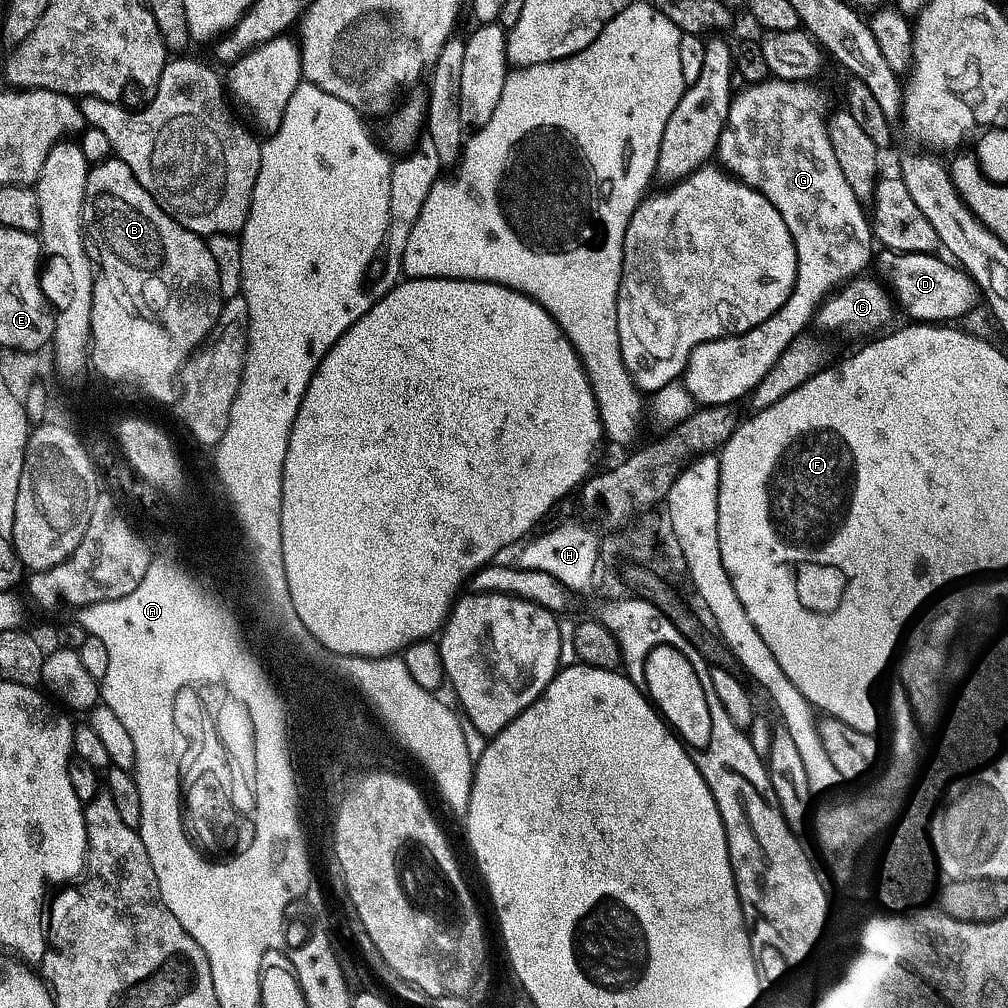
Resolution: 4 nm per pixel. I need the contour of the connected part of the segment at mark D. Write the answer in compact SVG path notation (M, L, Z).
M887 250L881 253L878 256L881 272L879 275L894 293L895 303L904 307L906 315L916 319L913 321L937 326L960 322L956 320L962 319L975 306L976 300L978 301L978 289L971 276L955 263L947 259L939 260L939 255L927 256Z

